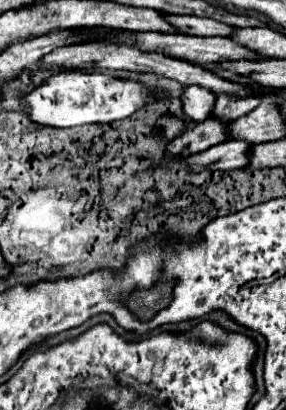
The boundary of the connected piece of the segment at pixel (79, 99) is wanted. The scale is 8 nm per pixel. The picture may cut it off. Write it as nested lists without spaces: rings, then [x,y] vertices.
[[[62,71],[50,77],[48,81],[44,81],[30,95],[26,95],[26,103],[30,107],[28,111],[30,119],[40,125],[52,125],[52,127],[112,123],[130,117],[146,101],[148,101],[148,91],[136,81],[124,81],[112,75],[96,75],[82,71]]]

